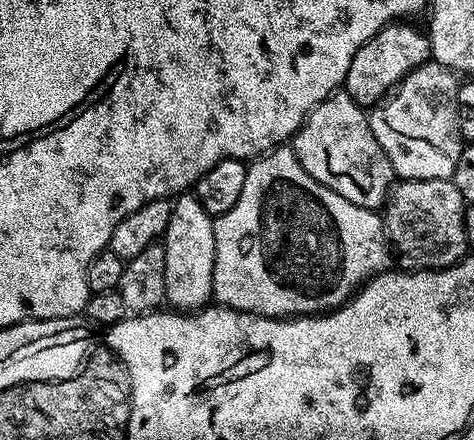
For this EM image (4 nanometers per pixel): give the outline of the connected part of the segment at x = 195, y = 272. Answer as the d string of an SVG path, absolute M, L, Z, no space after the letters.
M193 194L174 197L169 226L161 241L165 250L166 303L180 312L194 312L212 299L215 265L215 220Z

